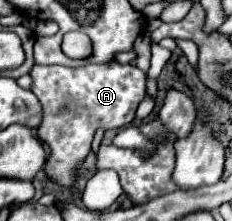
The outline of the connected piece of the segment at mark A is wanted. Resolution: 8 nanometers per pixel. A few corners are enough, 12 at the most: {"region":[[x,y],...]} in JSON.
{"region":[[131,64],[33,66],[47,178],[77,182],[95,132],[145,98]]}

